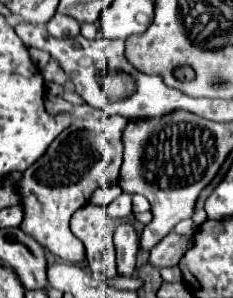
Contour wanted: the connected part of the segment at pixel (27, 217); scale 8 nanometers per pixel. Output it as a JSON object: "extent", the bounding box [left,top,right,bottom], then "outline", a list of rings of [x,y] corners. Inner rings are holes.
{"extent":[19,96,127,262],"outline":[[[47,96],[45,108],[49,114],[57,112],[71,112],[75,116],[75,122],[71,128],[61,132],[57,140],[47,148],[47,152],[23,172],[19,180],[19,196],[21,196],[21,208],[23,208],[23,232],[29,232],[39,240],[51,254],[59,256],[65,262],[81,262],[85,258],[83,242],[73,236],[69,228],[69,218],[75,210],[85,206],[93,192],[103,186],[117,182],[119,166],[121,166],[121,132],[127,124],[127,118],[123,116],[107,116],[99,108],[93,108],[89,104],[75,106],[59,96]],[[103,158],[103,168],[97,168],[97,162]]]}

